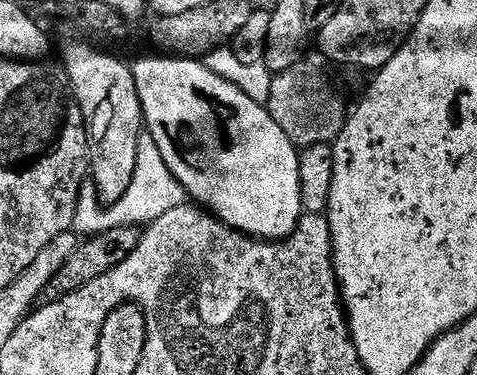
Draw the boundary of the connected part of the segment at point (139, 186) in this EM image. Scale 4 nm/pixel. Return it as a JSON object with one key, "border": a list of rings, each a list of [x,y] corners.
{"border":[[[143,132],[139,138],[138,157],[135,162],[135,173],[131,180],[131,187],[123,194],[113,208],[102,206],[97,197],[94,182],[87,178],[80,188],[80,200],[76,204],[75,218],[73,219],[72,232],[75,236],[88,239],[98,235],[100,232],[111,231],[117,227],[144,227],[152,224],[169,210],[185,202],[186,195],[180,182],[171,174],[163,162],[162,154],[159,152],[155,140]]]}

